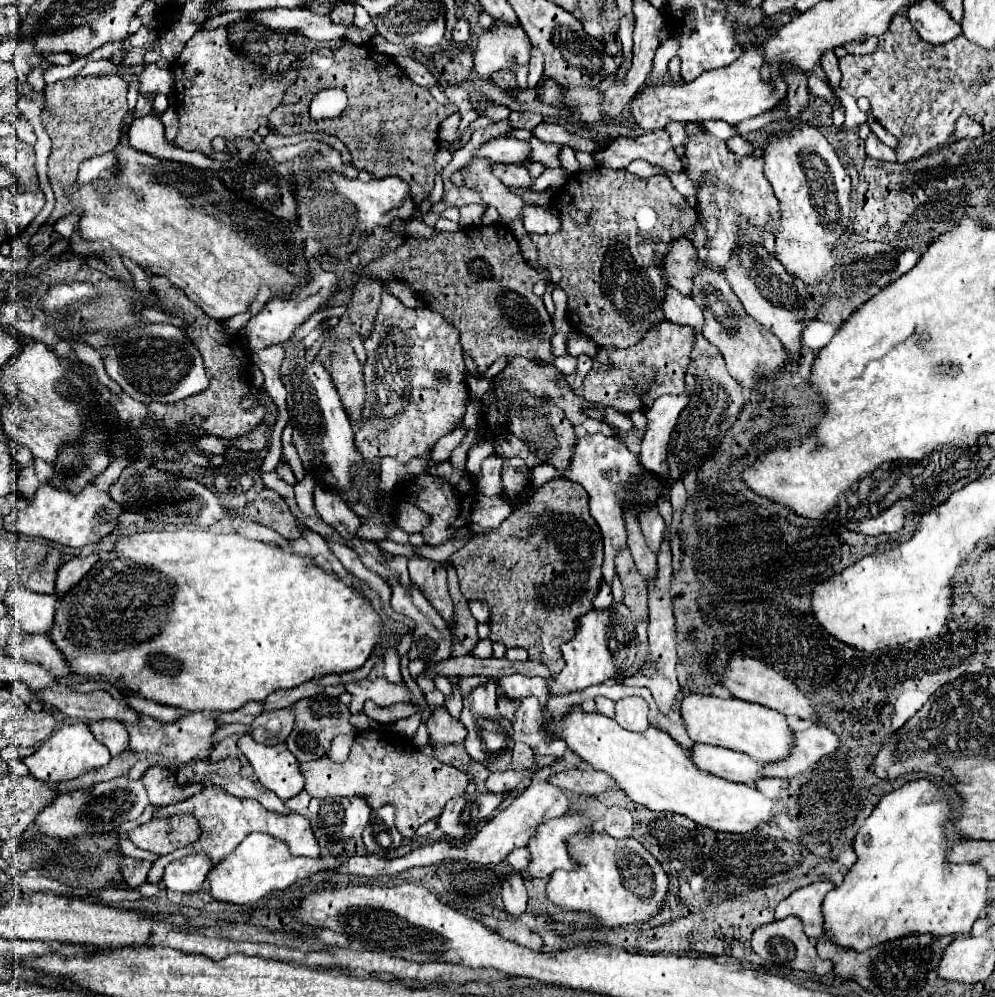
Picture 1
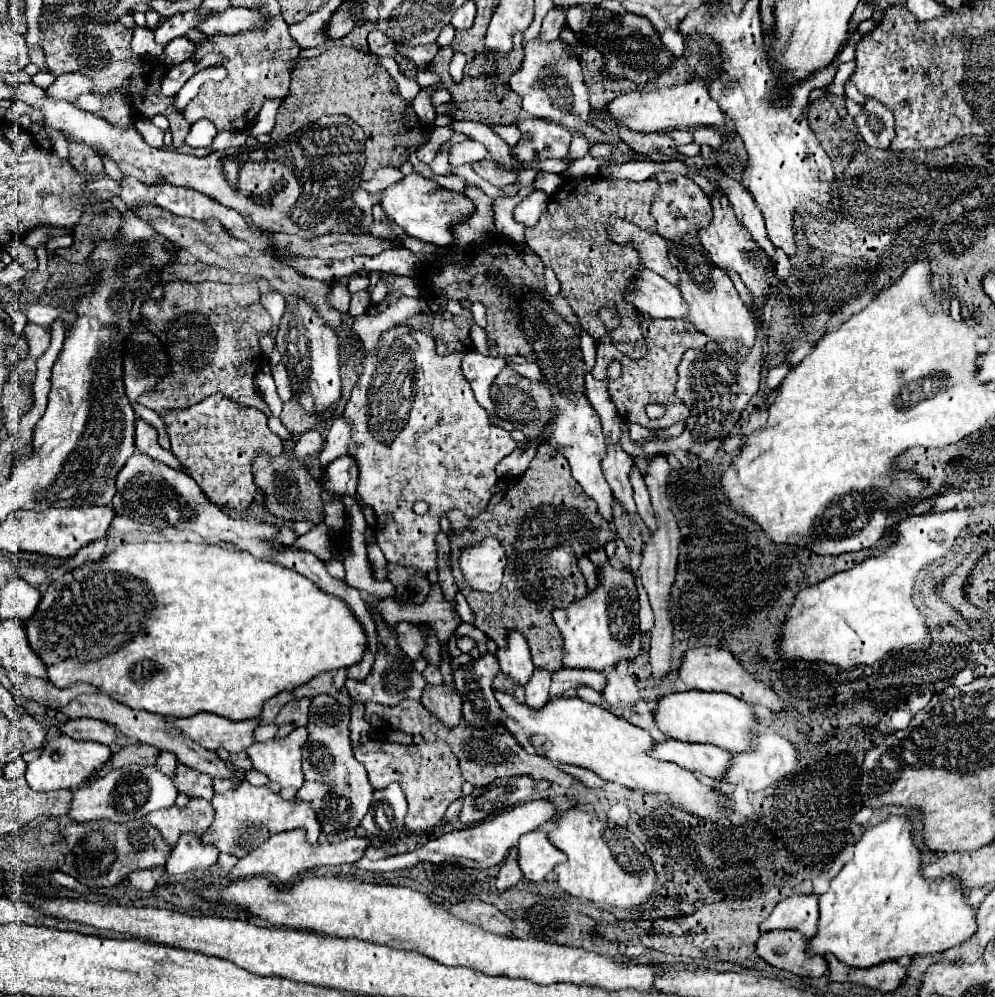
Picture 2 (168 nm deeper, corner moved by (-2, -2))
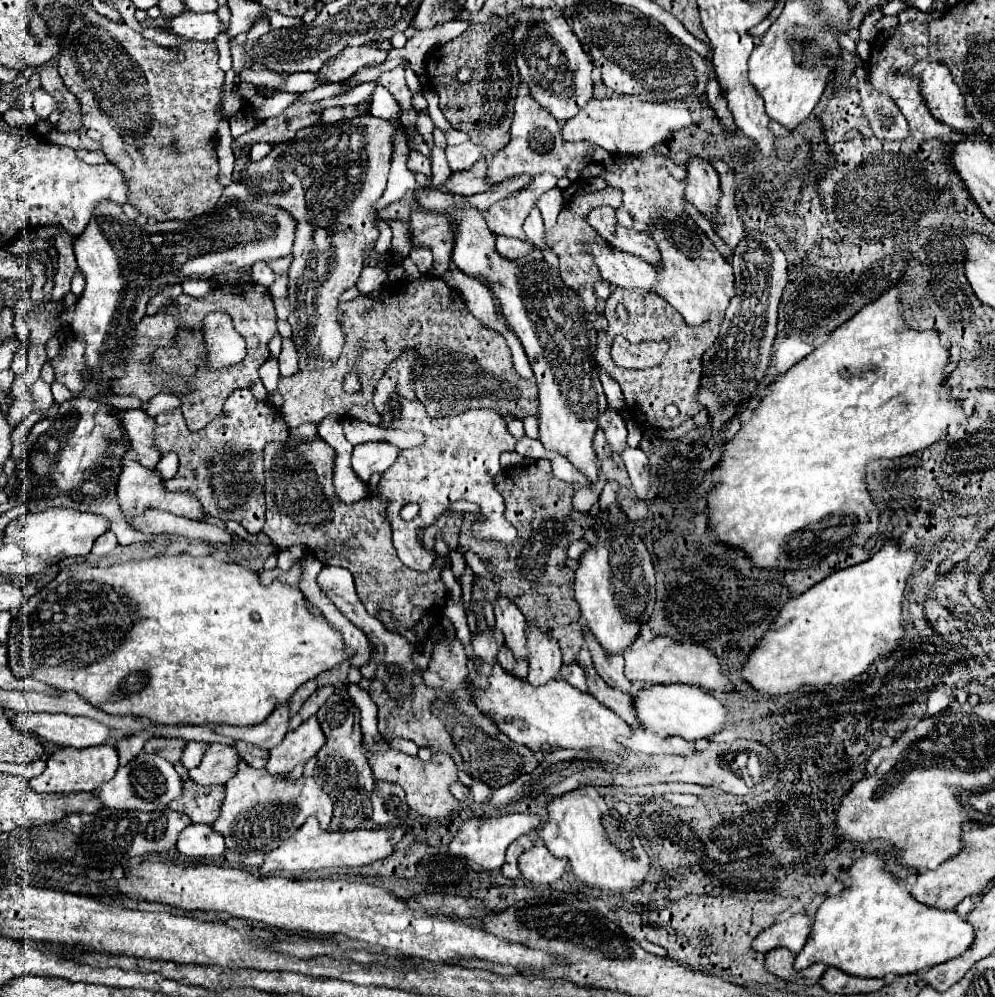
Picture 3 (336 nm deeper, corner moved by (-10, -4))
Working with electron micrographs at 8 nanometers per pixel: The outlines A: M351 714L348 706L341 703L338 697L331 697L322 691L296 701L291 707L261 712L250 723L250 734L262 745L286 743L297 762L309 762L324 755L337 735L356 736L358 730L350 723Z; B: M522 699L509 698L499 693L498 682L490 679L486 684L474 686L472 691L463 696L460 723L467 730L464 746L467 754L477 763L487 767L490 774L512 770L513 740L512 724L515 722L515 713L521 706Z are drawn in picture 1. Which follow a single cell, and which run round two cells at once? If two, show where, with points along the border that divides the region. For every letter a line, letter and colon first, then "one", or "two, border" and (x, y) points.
A: two, border (291, 707), (294, 719), (292, 729), (284, 742)
B: two, border (499, 693), (496, 698), (497, 711), (504, 719), (512, 723)

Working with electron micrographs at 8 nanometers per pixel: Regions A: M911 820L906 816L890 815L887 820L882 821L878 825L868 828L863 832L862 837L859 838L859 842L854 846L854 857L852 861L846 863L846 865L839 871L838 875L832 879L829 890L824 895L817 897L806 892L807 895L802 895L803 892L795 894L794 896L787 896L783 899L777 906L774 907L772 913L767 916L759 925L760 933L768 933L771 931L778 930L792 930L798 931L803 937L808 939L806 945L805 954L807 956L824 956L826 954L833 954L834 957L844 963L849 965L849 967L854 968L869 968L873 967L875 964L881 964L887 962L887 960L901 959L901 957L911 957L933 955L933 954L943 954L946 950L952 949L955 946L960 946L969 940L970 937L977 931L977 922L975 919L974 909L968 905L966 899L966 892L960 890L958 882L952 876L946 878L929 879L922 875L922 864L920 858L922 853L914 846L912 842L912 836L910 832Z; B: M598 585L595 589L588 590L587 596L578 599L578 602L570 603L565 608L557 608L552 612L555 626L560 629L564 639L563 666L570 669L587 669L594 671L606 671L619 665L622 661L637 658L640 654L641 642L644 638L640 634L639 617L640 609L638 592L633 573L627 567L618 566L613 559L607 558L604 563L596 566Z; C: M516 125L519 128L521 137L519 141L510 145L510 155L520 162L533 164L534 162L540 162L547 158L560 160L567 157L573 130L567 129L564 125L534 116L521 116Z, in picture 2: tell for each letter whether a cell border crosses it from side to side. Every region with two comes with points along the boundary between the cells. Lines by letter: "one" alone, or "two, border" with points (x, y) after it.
A: two, border (818, 897), (817, 927), (814, 935), (808, 940)
B: one
C: one

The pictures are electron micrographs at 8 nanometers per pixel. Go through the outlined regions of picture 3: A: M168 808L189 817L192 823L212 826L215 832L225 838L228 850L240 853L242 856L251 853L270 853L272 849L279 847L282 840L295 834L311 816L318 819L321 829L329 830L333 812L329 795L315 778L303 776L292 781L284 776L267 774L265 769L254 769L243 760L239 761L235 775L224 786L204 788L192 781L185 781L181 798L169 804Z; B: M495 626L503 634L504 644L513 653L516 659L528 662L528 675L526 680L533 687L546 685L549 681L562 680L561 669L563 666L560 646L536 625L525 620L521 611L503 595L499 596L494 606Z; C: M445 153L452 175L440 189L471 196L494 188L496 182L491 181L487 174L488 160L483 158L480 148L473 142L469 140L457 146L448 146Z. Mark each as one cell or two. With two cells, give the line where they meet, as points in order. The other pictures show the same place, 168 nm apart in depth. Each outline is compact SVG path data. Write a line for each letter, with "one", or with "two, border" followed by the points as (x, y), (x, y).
A: two, border (224, 786), (220, 812), (212, 826)
B: two, border (527, 621), (527, 641), (529, 661)
C: two, border (482, 157), (469, 168), (452, 172)

